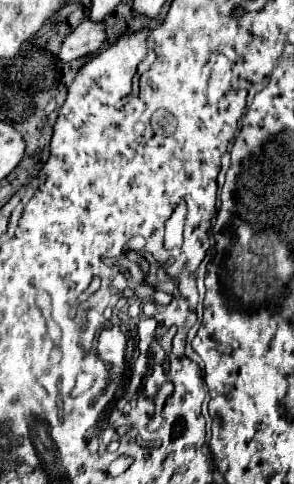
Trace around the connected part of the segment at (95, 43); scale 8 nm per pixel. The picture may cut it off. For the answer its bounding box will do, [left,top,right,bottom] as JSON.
[57,19,105,63]

